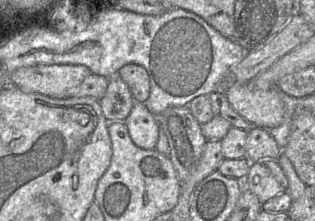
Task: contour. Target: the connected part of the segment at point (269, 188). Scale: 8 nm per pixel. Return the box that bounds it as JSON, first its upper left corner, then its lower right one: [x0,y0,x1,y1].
[243,159,288,204]

